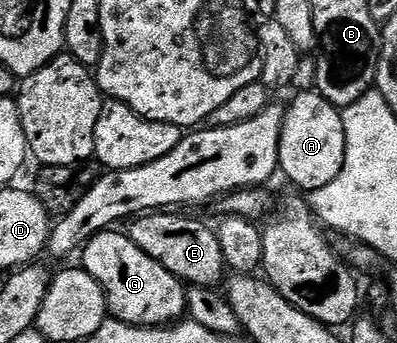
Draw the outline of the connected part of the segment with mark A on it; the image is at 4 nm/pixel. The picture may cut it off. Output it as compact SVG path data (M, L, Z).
M298 92L293 95L290 106L285 107L286 115L280 132L278 168L281 177L286 177L302 192L324 188L340 176L340 168L346 155L346 129L342 110L317 92Z

